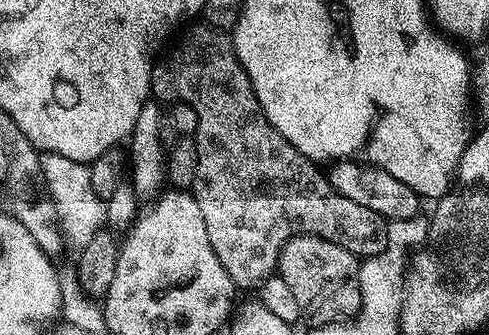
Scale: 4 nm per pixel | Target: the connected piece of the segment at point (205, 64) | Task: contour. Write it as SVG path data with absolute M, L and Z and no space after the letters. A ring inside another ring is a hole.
M202 26L203 28L191 28L175 45L171 48L171 53L164 60L156 59L151 70L151 96L175 96L176 101L184 104L191 104L193 110L197 110L197 130L194 139L197 146L197 172L193 185L193 195L197 206L201 206L201 218L205 218L205 231L209 234L209 246L213 246L213 254L221 261L221 266L231 275L231 281L240 289L247 288L250 284L262 285L268 277L278 269L279 252L287 240L292 240L300 234L305 236L320 236L323 240L333 242L345 250L349 250L357 258L376 256L387 249L389 243L388 219L374 210L369 210L367 206L353 202L331 187L328 177L323 172L319 173L316 161L304 158L286 138L279 133L275 127L267 121L267 116L263 113L263 107L259 105L257 94L249 82L249 74L241 66L241 62L235 53L235 45L232 37L226 31Z

